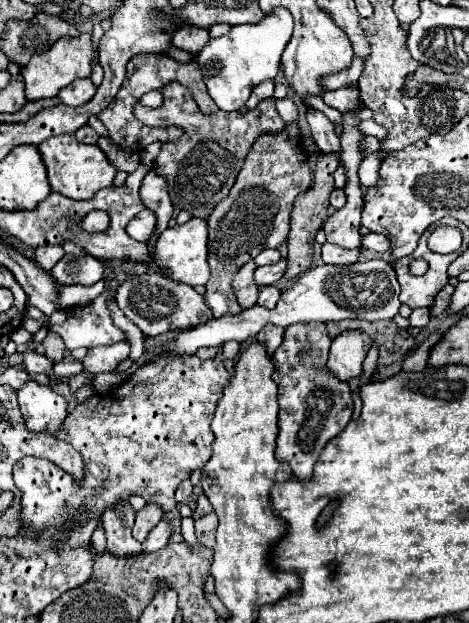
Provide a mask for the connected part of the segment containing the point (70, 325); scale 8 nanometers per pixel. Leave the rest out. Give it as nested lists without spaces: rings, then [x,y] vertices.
[[[112,278],[112,280],[106,280],[106,286],[104,286],[104,292],[102,296],[98,296],[94,302],[86,304],[86,306],[78,306],[78,308],[66,308],[64,312],[54,312],[50,316],[50,324],[48,328],[52,332],[56,332],[68,350],[74,350],[74,348],[94,348],[94,346],[112,346],[116,342],[122,342],[122,340],[128,340],[126,334],[114,326],[112,322],[112,314],[108,310],[108,302],[116,296],[116,288],[118,288],[118,280]]]

